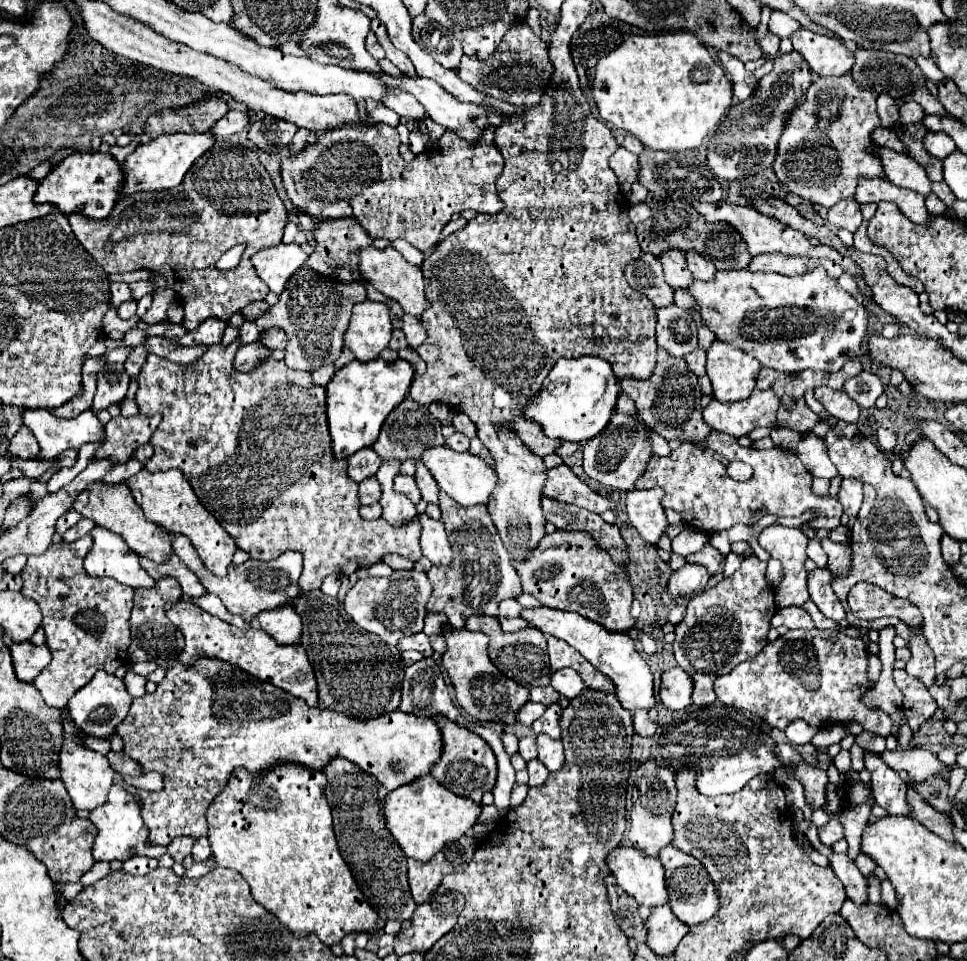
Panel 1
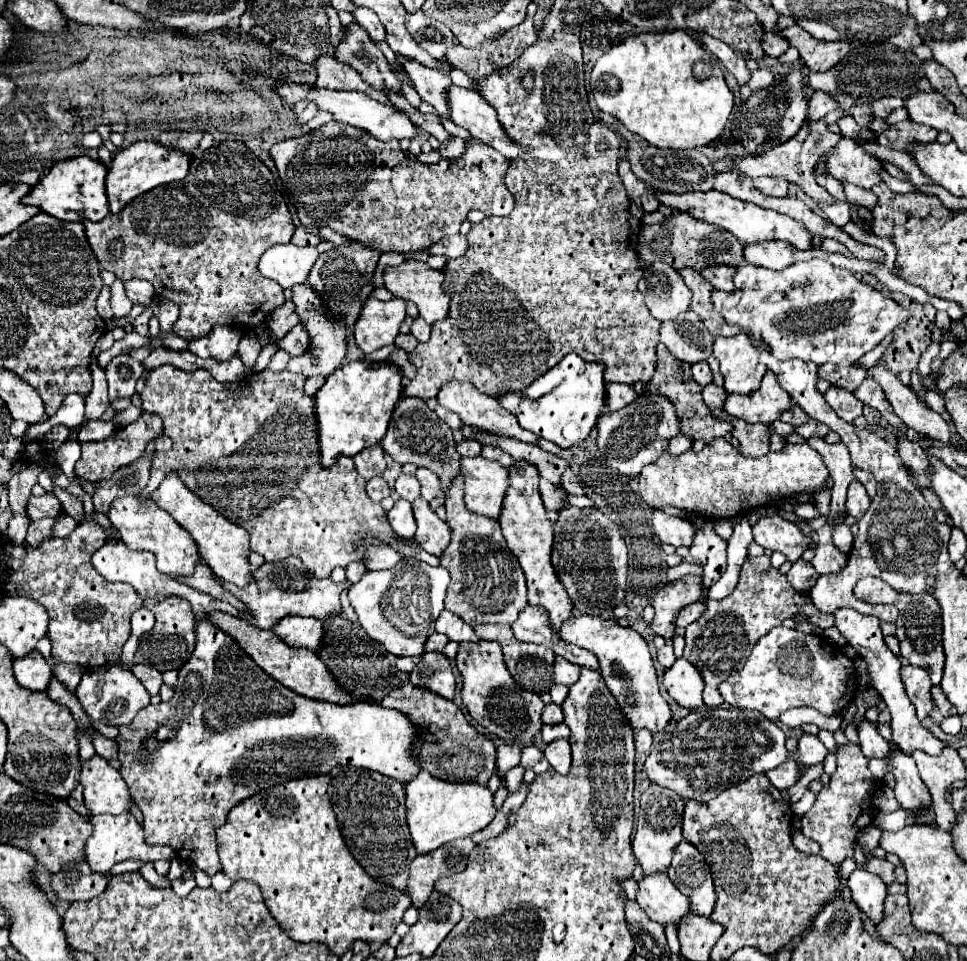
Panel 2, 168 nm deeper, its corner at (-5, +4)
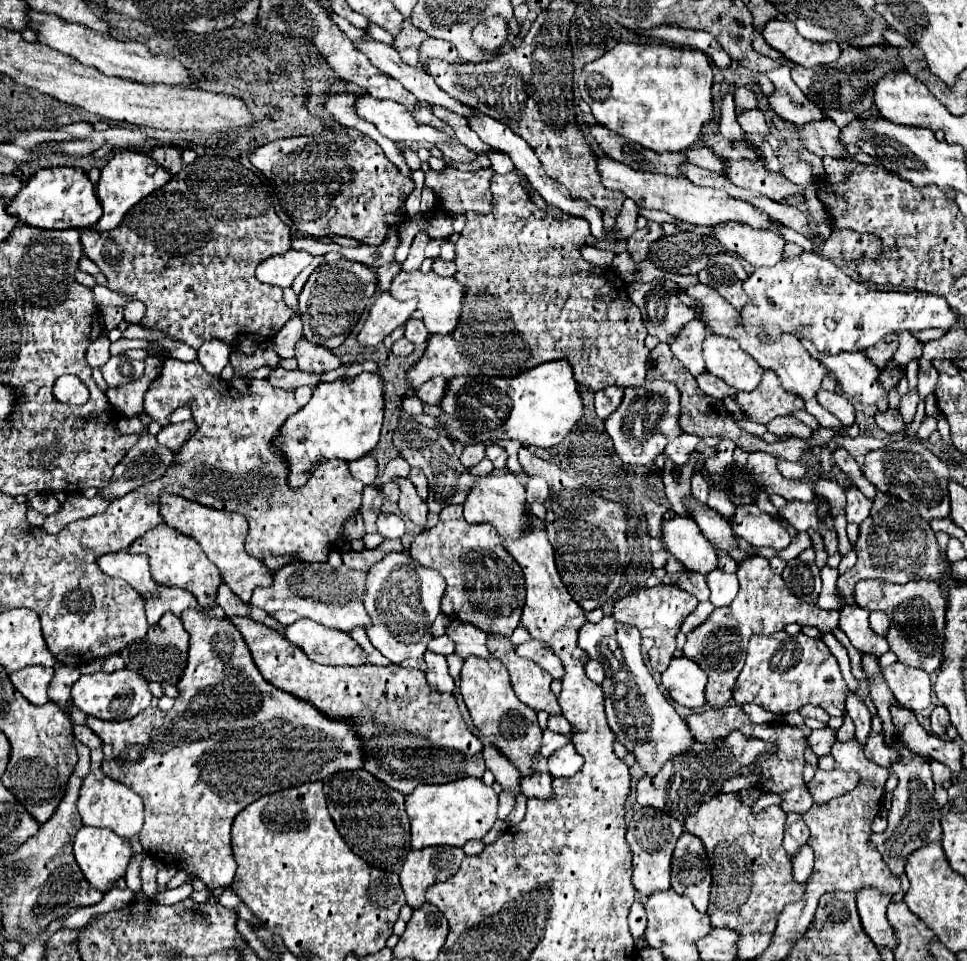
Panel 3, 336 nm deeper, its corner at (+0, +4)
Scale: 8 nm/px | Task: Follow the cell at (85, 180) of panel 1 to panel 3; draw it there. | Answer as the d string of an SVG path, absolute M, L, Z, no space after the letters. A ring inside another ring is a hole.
M52 167L38 169L22 191L6 205L6 213L24 225L40 229L88 229L100 219L102 207L96 199L94 185L82 169Z

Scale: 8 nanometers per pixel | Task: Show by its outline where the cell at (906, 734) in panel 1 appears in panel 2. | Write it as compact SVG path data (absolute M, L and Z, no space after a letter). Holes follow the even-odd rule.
M837 609L835 615L835 627L847 637L849 645L867 659L869 663L869 675L871 675L871 685L881 693L885 705L891 711L891 729L893 729L893 743L903 751L903 753L911 753L915 749L921 749L925 753L941 753L941 749L945 747L943 741L935 739L917 719L913 703L909 701L903 685L901 685L901 677L899 677L899 667L901 661L887 649L881 629L879 629L879 619L875 615L861 615L853 609Z

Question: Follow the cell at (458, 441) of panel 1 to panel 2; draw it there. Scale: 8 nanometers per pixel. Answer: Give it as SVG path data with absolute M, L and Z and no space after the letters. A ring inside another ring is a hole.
M463 439L461 443L455 445L455 449L457 449L457 453L463 455L463 457L475 457L475 455L479 455L479 451L481 451L481 443L475 441L475 439Z

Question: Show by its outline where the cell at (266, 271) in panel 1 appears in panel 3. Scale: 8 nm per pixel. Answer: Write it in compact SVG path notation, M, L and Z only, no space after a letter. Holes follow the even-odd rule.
M290 249L284 255L270 257L262 261L256 269L256 277L262 283L268 285L278 285L282 289L290 287L292 281L298 277L298 273L312 263L312 255L308 251L294 251Z

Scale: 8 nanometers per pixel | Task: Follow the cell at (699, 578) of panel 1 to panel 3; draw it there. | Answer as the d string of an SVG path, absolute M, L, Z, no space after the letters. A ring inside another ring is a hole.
M656 585L652 589L638 589L638 593L630 593L622 599L618 599L612 607L612 617L616 621L628 623L638 627L642 637L652 637L654 639L654 647L648 651L648 659L652 663L652 667L658 673L664 673L672 661L672 655L676 651L676 635L680 631L682 621L696 609L698 599L678 587L672 585Z

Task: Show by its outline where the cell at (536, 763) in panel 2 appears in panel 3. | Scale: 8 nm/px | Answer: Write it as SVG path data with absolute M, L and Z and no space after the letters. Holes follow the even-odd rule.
M536 773L536 777L524 777L524 781L520 781L522 785L522 793L532 799L552 799L552 777L548 773Z

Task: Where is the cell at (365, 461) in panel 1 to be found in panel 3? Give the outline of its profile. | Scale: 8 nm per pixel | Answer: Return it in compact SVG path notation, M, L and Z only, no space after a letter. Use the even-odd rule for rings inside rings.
M364 455L362 459L350 461L348 467L350 467L350 473L352 473L354 479L362 481L364 485L374 483L374 479L376 479L376 461L370 455Z

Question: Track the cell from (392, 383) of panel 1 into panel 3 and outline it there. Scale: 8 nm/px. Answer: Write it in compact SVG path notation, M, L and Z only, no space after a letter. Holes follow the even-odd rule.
M360 373L350 379L336 379L332 383L316 385L308 405L288 417L278 435L272 439L272 449L280 453L288 467L288 487L296 489L306 485L310 473L320 461L354 461L368 455L378 443L382 415L382 379L376 373Z

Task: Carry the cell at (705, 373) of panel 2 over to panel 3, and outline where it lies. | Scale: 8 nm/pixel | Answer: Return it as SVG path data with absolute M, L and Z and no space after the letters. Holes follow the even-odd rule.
M710 373L700 375L696 381L698 381L700 389L704 389L704 393L708 393L710 397L716 397L716 399L726 399L726 397L736 399L736 393L738 391L736 389L730 389L730 385L726 385L724 381L720 381L718 377L714 377Z

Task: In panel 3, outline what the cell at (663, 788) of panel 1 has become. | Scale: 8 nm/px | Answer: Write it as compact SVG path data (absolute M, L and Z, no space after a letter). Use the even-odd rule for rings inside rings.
M640 809L638 813L634 813L626 831L626 841L634 855L632 885L642 897L650 897L656 891L670 889L670 859L672 859L674 845L678 837L682 835L682 831L684 831L682 823L678 823L676 819L656 809Z

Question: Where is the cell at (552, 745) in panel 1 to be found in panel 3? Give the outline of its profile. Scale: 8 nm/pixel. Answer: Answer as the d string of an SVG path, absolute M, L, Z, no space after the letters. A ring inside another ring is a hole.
M572 743L564 745L556 753L552 753L552 757L548 757L548 769L552 777L572 777L580 769L580 765L582 757L576 753Z

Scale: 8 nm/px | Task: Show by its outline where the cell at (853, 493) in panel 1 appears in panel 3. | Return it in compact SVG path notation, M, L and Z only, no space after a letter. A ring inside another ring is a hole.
M856 487L846 489L846 497L848 497L848 503L846 503L846 521L860 525L870 515L872 503Z

